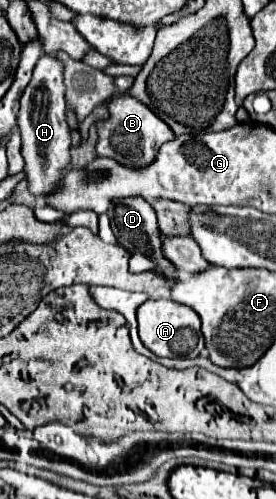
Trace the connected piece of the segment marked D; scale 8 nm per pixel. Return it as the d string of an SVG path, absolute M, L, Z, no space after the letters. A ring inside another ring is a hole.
M142 197L116 199L112 209L108 211L108 217L110 217L112 231L114 231L116 239L120 241L122 247L126 247L132 253L132 259L130 259L130 271L132 273L142 273L142 271L148 271L148 269L164 273L166 269L172 269L172 263L162 257L160 239L158 239L160 229L158 229L158 223L156 223L154 209L148 201L144 201Z

